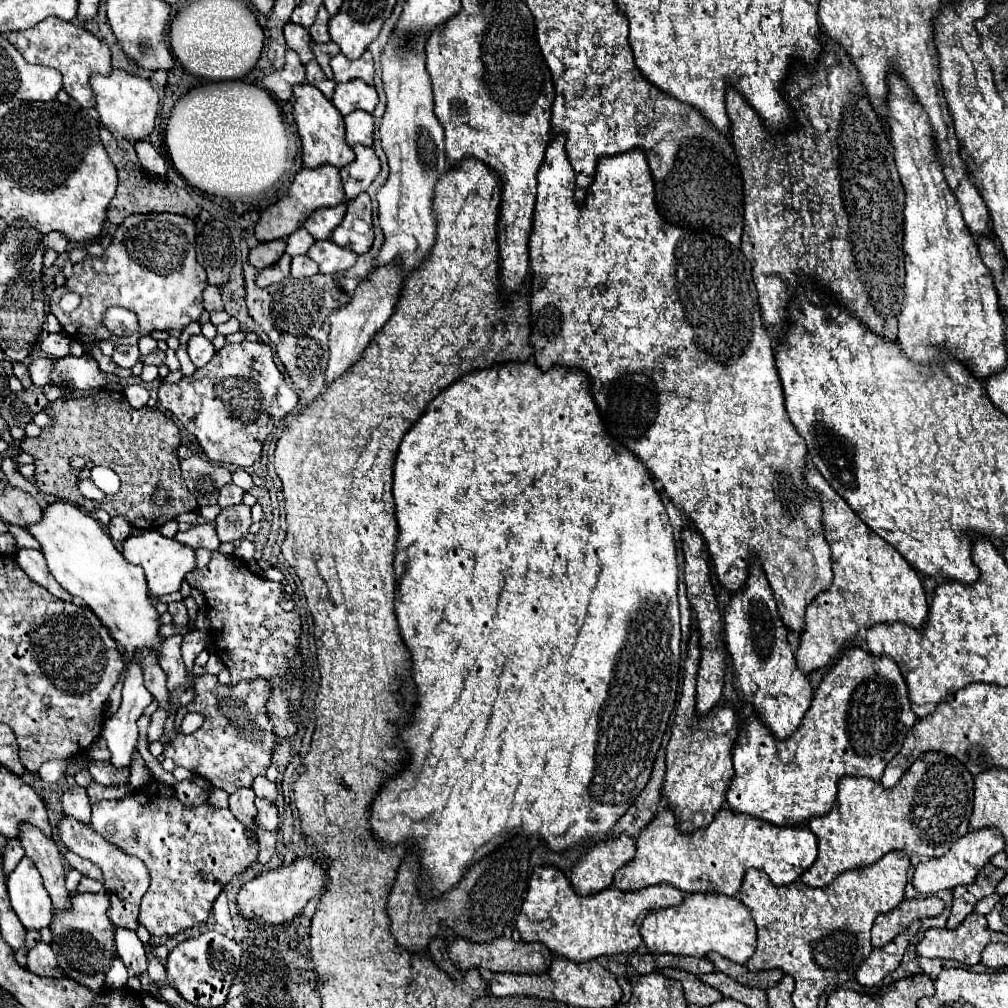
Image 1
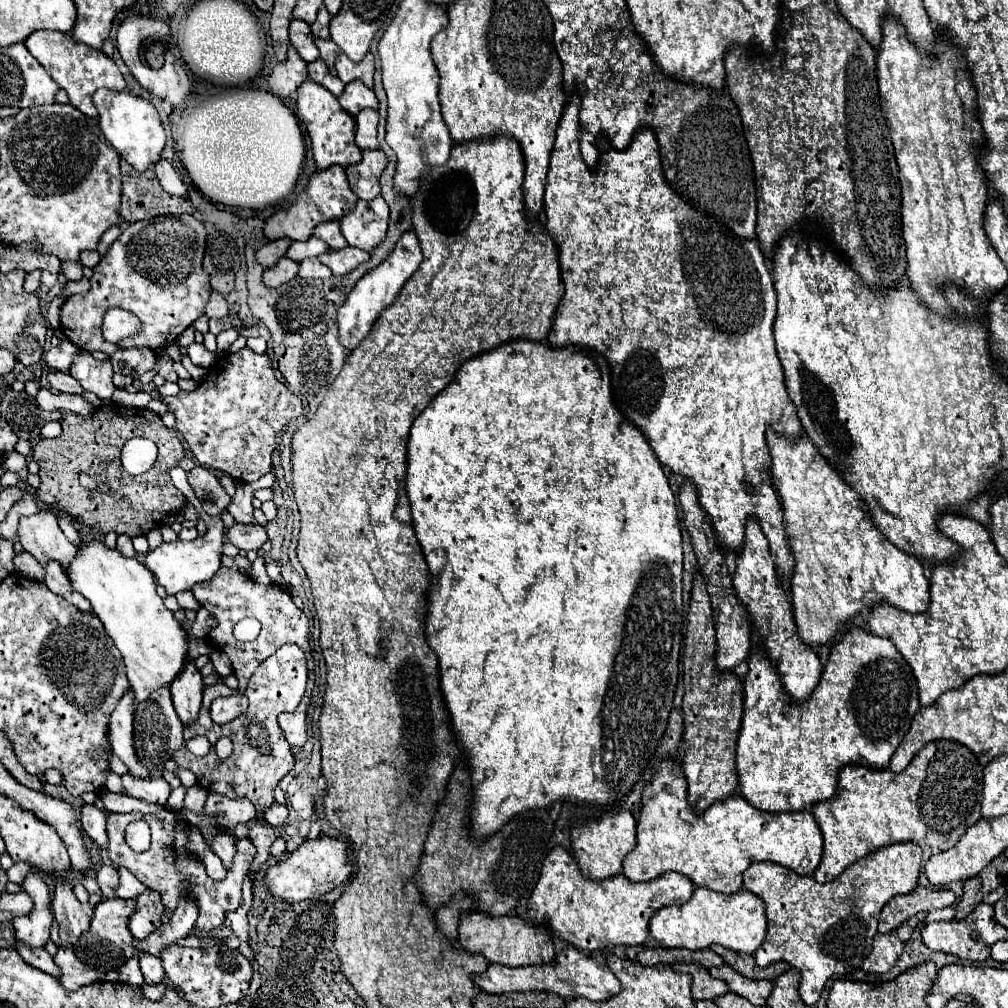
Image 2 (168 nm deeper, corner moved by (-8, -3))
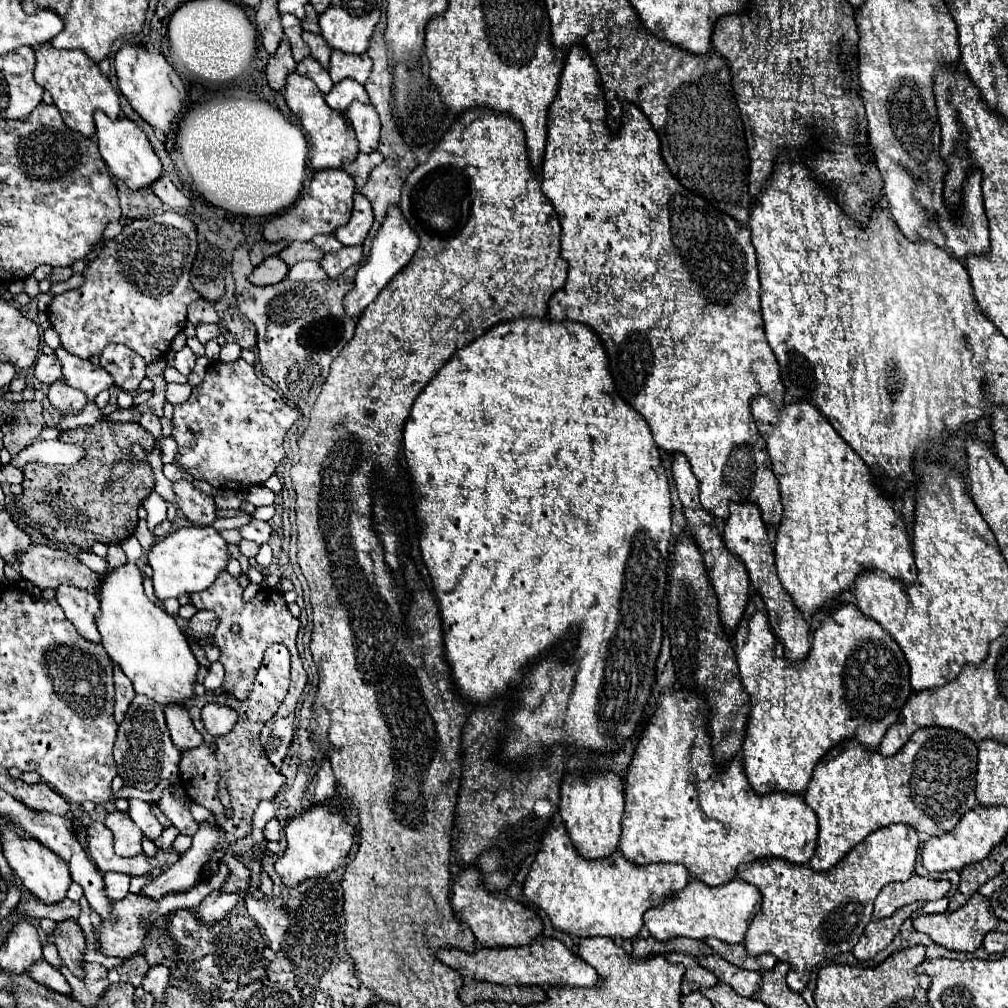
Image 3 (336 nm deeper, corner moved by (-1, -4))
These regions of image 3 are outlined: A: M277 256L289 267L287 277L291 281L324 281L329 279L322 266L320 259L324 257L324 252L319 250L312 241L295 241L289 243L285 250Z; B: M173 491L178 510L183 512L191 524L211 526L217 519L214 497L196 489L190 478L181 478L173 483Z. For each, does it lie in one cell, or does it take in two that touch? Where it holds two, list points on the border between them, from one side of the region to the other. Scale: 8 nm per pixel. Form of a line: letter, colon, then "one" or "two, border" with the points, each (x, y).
A: two, border (318, 261), (302, 259), (289, 267)
B: one

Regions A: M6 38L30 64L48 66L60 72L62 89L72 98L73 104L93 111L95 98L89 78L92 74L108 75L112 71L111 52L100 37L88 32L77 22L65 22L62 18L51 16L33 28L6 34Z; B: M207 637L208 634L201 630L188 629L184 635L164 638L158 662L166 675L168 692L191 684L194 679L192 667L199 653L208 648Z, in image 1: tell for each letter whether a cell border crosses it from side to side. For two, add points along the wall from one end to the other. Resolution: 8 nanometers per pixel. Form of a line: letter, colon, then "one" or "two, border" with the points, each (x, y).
A: one
B: two, border (182, 635), (180, 642), (181, 656), (185, 671), (191, 679)

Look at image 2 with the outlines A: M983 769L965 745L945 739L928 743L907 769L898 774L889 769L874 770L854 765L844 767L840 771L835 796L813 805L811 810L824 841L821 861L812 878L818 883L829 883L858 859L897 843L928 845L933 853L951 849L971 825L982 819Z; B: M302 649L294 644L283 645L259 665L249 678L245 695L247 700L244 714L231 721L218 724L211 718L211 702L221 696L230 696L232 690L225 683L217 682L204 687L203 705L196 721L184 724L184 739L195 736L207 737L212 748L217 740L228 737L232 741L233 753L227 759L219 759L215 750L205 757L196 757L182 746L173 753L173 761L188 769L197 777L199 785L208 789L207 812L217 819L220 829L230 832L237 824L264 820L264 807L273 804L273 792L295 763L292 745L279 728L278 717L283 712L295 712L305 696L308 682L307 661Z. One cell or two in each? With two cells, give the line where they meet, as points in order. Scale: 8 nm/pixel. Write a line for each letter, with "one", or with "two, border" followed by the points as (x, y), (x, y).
A: one
B: two, border (208, 790), (215, 790), (233, 798), (247, 797), (255, 805), (257, 819)

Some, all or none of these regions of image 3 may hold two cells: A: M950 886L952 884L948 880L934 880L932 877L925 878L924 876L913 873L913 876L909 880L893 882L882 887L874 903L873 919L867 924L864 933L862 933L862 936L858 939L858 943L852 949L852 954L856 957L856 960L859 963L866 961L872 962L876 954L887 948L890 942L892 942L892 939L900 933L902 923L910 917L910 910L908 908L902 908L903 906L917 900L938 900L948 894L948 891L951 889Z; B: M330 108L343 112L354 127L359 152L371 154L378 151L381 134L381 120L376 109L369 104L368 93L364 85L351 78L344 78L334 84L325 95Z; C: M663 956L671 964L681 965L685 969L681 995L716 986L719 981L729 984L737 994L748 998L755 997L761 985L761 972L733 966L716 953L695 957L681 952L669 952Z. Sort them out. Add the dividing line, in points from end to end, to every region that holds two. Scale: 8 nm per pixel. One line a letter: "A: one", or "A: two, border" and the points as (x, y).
A: two, border (901, 908), (899, 907), (891, 914), (880, 919), (873, 919)
B: two, border (368, 103), (354, 100), (344, 110), (345, 112)
C: two, border (697, 957), (697, 960), (718, 980)

